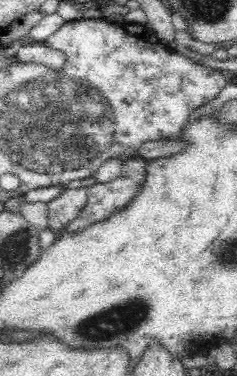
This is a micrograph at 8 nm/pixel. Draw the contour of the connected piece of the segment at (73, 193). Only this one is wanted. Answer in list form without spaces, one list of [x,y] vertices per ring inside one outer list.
[[[87,188],[58,192],[56,198],[47,201],[49,208],[49,229],[57,232],[67,229],[80,216],[89,198]]]

